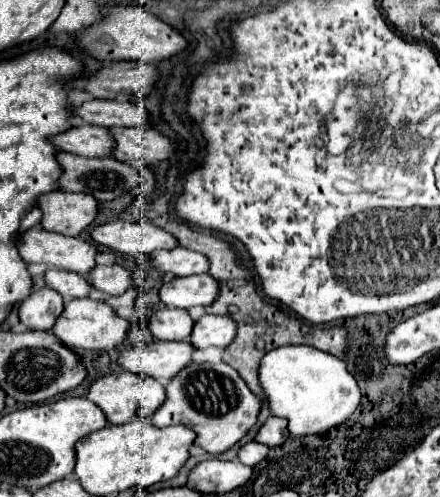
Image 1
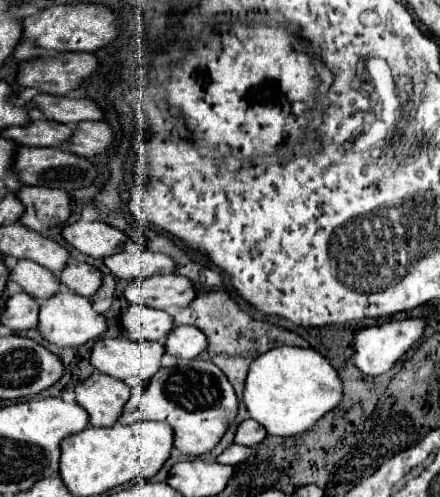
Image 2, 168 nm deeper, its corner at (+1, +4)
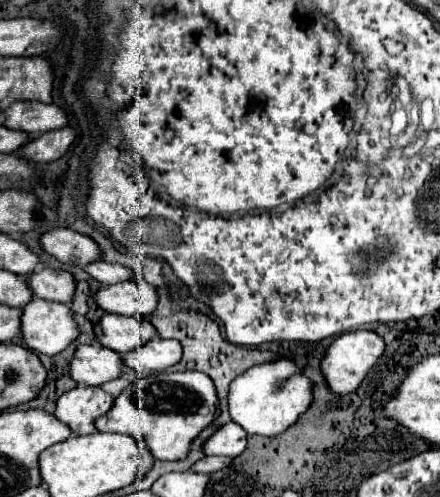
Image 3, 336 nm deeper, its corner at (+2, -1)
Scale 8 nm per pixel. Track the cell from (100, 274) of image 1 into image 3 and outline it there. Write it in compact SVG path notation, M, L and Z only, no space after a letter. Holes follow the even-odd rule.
M40 268L30 276L26 276L26 284L34 292L34 296L44 300L70 304L74 296L74 278L64 270Z

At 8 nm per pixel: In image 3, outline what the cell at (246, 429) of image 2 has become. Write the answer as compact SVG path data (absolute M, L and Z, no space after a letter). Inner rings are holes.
M228 422L224 426L220 426L202 446L204 456L228 456L228 458L236 458L244 452L246 448L246 438L248 434L242 430L242 426Z

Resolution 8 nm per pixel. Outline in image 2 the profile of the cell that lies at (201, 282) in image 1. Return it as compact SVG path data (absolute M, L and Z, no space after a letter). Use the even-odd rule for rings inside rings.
M155 275L141 281L131 281L125 289L125 297L137 305L149 305L155 309L169 309L173 305L187 307L195 299L195 287L191 279L183 275Z

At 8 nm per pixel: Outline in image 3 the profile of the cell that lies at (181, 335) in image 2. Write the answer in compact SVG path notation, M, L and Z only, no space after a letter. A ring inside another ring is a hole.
M154 336L150 342L138 346L130 354L122 356L126 368L134 370L136 374L146 372L162 372L168 366L174 366L182 358L182 346L176 340L162 340Z

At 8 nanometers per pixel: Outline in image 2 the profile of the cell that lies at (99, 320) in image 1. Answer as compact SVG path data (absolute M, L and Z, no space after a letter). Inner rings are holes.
M61 291L41 305L39 329L47 341L61 347L75 347L75 345L85 345L87 341L103 335L109 329L109 323L105 315L93 311L91 299L79 297L77 293L71 293L71 291Z

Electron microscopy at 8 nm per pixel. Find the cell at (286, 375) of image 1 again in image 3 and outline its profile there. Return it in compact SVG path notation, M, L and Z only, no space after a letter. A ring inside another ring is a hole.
M276 360L260 366L252 366L246 374L240 374L228 390L228 410L232 422L240 424L248 434L276 436L288 430L310 406L312 382L302 376L300 368L290 360Z

